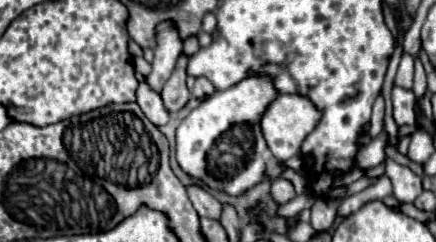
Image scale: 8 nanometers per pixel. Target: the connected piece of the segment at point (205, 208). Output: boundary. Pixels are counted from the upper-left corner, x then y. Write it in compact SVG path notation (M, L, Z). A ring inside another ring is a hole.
M190 186L190 188L188 188L188 196L190 196L190 202L192 202L192 206L196 208L198 216L212 218L212 220L220 220L222 204L220 204L214 196L210 196L208 192L204 192L204 190L198 188L198 186Z

